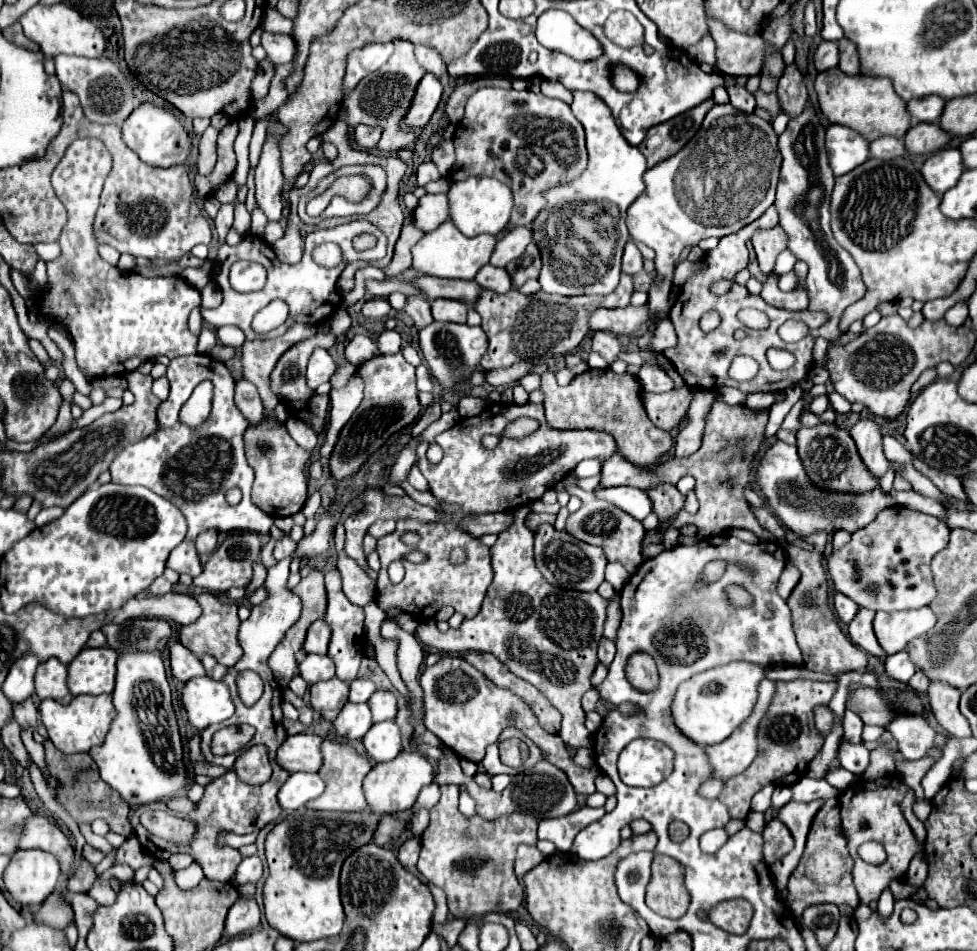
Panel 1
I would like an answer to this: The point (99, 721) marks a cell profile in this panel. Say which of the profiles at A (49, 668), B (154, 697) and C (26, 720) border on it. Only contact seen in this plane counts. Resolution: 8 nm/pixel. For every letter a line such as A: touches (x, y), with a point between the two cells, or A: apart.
A: touches (56, 701)
B: touches (110, 723)
C: touches (38, 712)

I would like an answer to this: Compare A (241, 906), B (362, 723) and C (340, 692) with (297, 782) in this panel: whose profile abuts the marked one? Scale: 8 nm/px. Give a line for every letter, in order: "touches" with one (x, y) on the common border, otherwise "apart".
A: apart
B: apart
C: apart

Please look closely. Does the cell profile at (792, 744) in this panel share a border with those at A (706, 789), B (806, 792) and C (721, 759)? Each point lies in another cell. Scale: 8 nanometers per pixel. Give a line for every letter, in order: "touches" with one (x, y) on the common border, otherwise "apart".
A: touches (721, 789)
B: touches (797, 781)
C: touches (756, 736)

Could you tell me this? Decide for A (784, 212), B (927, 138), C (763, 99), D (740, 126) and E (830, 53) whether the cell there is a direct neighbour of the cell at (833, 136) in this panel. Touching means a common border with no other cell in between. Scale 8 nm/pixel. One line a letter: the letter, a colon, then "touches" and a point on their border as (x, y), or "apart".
A: touches (827, 154)
B: apart
C: apart
D: apart
E: apart

